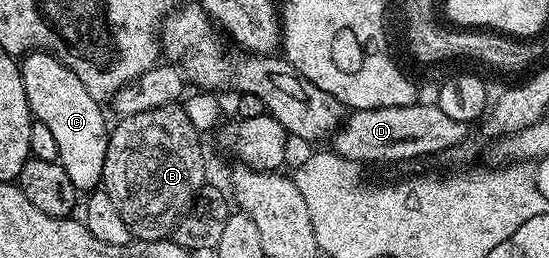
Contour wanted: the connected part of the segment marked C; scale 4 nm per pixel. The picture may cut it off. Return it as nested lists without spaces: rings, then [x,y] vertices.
[[[34,51],[23,56],[20,63],[20,76],[32,114],[37,120],[45,122],[54,133],[58,145],[58,162],[66,169],[66,173],[70,173],[70,181],[74,181],[77,192],[91,193],[97,190],[102,183],[110,134],[110,123],[104,120],[104,111],[100,108],[103,106],[85,89],[82,81],[78,81],[78,77],[69,67],[63,67],[56,60],[56,56],[48,54],[47,51]]]

